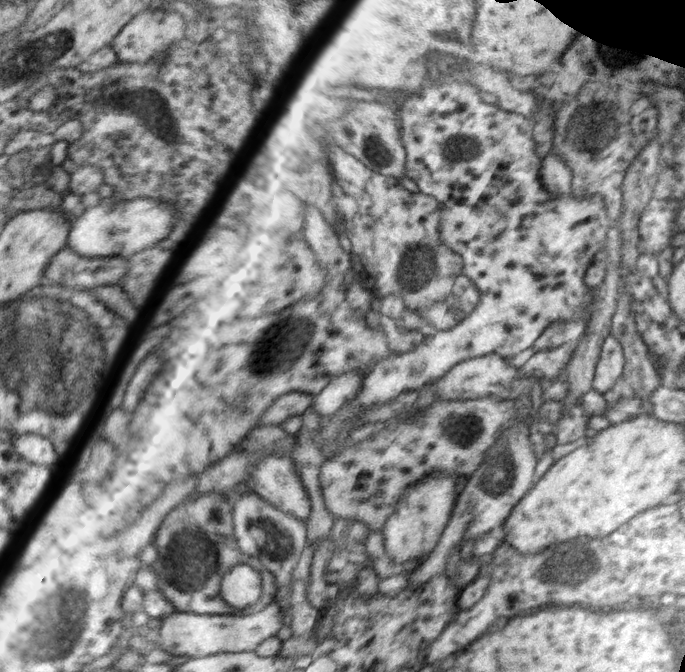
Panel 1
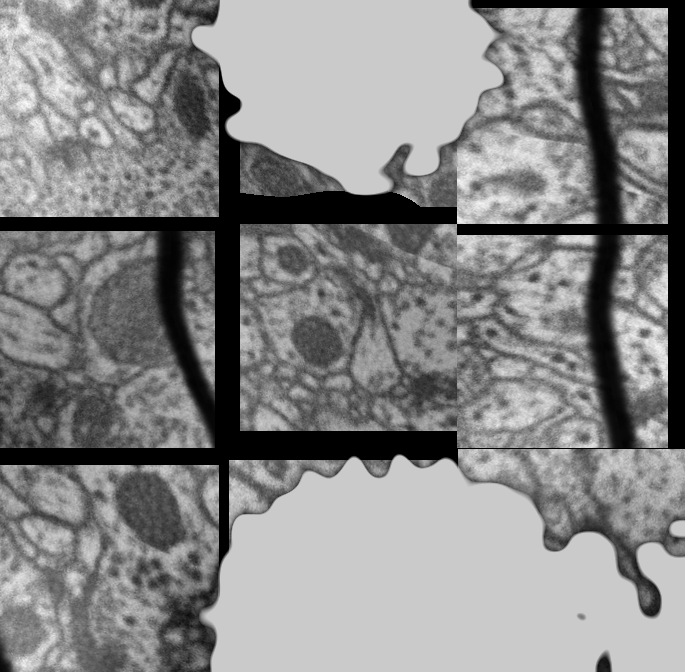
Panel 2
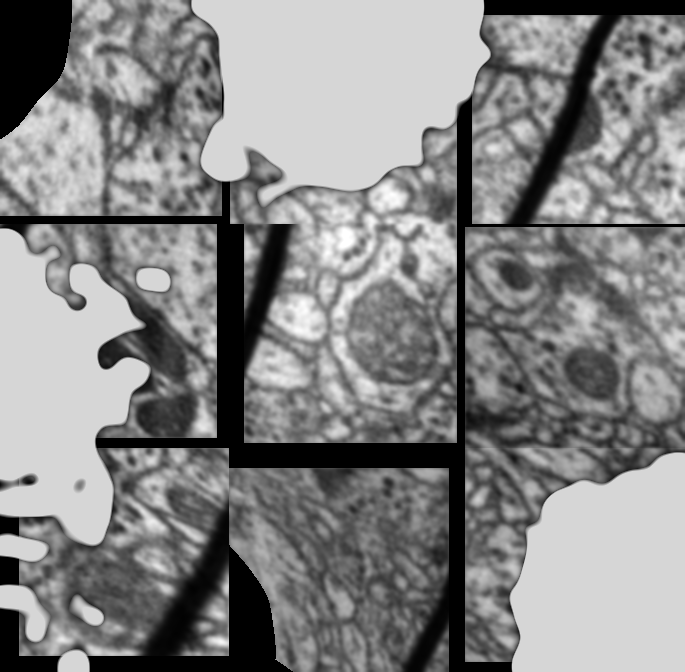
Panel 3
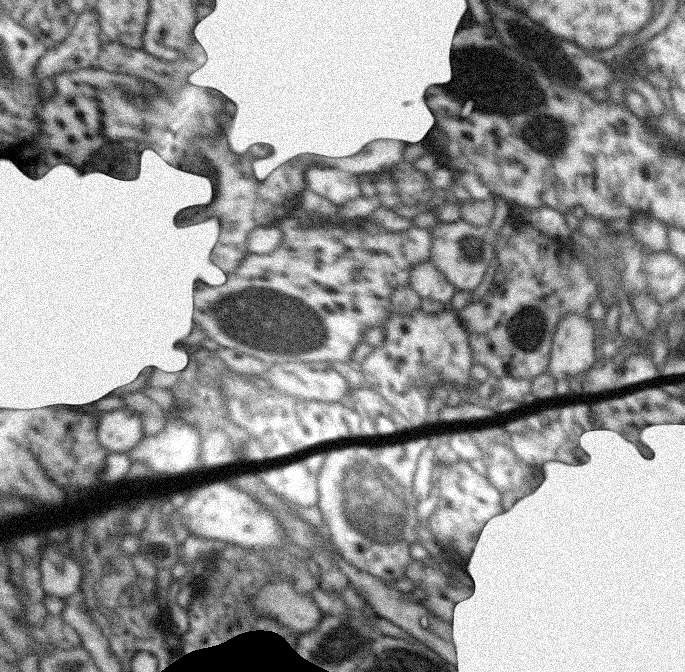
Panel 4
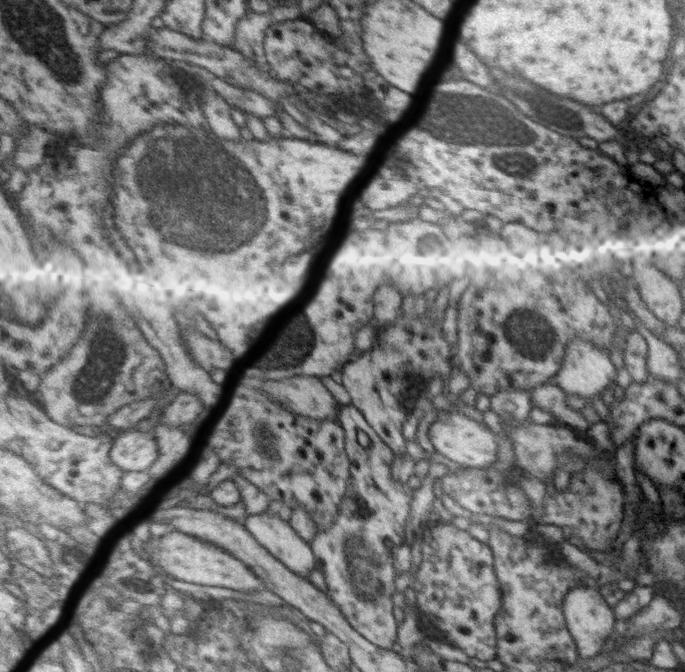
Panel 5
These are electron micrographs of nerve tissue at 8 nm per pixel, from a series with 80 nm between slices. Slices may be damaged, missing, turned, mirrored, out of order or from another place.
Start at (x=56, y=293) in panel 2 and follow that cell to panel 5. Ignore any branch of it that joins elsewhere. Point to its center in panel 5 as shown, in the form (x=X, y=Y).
(x=279, y=537)

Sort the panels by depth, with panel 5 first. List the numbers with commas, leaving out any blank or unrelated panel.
5, 4, 3, 2, 1

